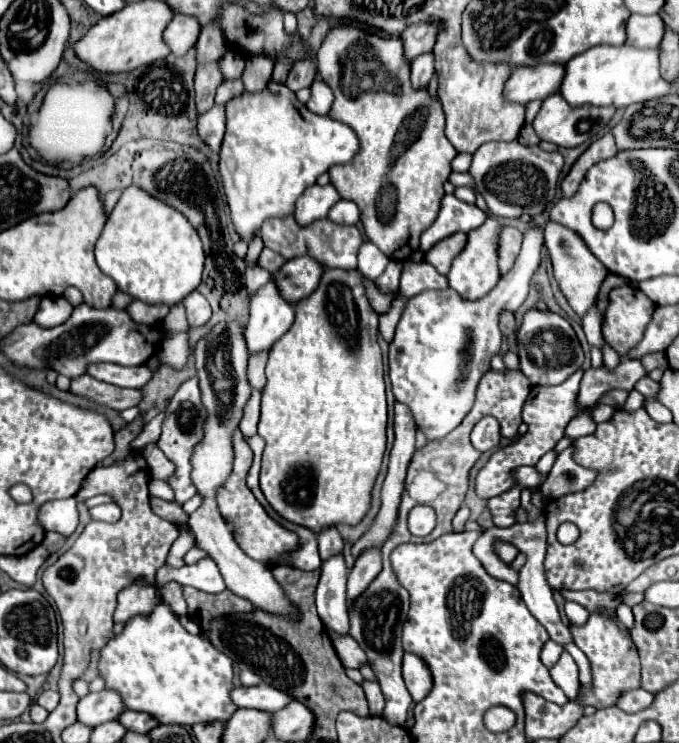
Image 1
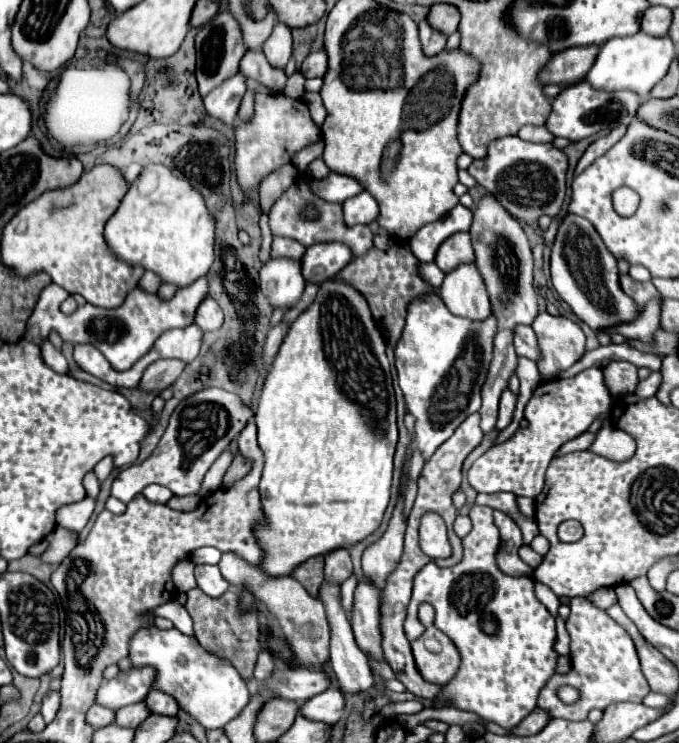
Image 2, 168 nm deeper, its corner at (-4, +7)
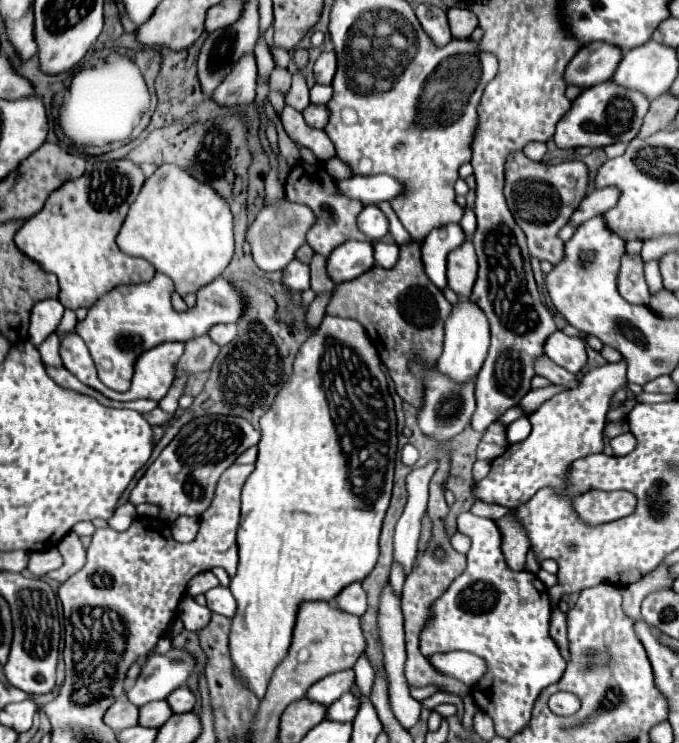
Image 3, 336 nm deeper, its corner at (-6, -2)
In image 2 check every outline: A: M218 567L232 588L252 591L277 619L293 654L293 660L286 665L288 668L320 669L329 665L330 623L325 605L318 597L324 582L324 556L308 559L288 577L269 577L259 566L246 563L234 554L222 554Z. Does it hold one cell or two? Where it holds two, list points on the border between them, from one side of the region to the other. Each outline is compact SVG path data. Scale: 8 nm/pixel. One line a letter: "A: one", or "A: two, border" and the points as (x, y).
A: two, border (292, 575), (309, 593), (317, 596)

